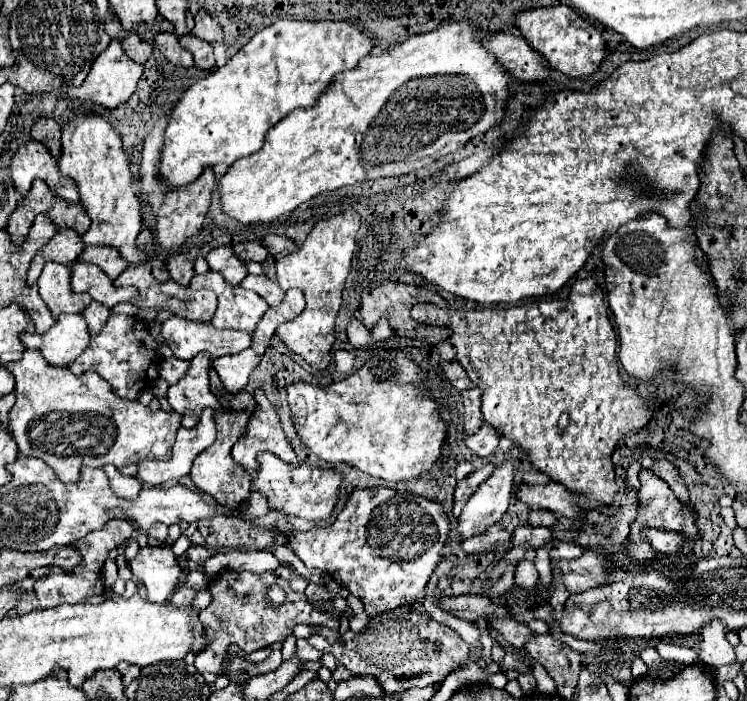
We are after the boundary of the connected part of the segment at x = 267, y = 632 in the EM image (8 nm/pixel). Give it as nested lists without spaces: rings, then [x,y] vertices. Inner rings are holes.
[[[222,569],[220,573],[216,573],[216,577],[212,577],[208,589],[212,593],[212,603],[208,605],[208,609],[200,611],[200,621],[202,621],[204,629],[208,629],[208,637],[212,637],[212,641],[208,641],[208,649],[196,653],[196,661],[194,661],[196,669],[206,679],[206,683],[214,683],[216,677],[220,677],[224,673],[222,661],[224,661],[226,647],[230,643],[240,645],[244,649],[244,653],[254,653],[262,647],[284,641],[292,633],[292,627],[298,623],[308,623],[308,625],[318,623],[318,625],[326,625],[334,631],[340,625],[338,619],[316,611],[304,593],[292,591],[288,581],[276,577],[274,571],[256,575],[256,573],[248,573],[246,569],[242,569],[242,571],[240,569]],[[272,583],[282,585],[282,589],[286,591],[286,603],[278,609],[272,609],[262,595],[262,591]],[[220,617],[224,617],[224,625],[220,625],[220,621],[218,621]]]

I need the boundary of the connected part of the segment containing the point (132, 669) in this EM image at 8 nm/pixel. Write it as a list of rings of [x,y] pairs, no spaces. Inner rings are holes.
[[[122,661],[118,667],[116,667],[120,673],[122,673],[122,679],[124,679],[124,685],[128,685],[130,681],[134,681],[140,673],[140,667],[138,665],[128,665],[126,661]]]

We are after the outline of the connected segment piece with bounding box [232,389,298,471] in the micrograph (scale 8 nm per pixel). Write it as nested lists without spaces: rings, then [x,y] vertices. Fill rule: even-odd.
[[[256,389],[254,399],[258,405],[246,425],[244,437],[240,437],[240,441],[232,447],[234,461],[244,469],[254,471],[256,455],[260,451],[270,451],[282,457],[284,461],[290,461],[290,465],[298,465],[298,457],[282,431],[280,417],[272,403],[264,397],[264,391]]]

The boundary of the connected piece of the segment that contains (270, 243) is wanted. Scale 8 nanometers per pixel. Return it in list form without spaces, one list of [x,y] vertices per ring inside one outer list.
[[[268,235],[262,243],[264,243],[264,247],[266,247],[272,255],[296,251],[296,243],[294,243],[292,239],[288,239],[288,237],[280,237],[280,235]]]

